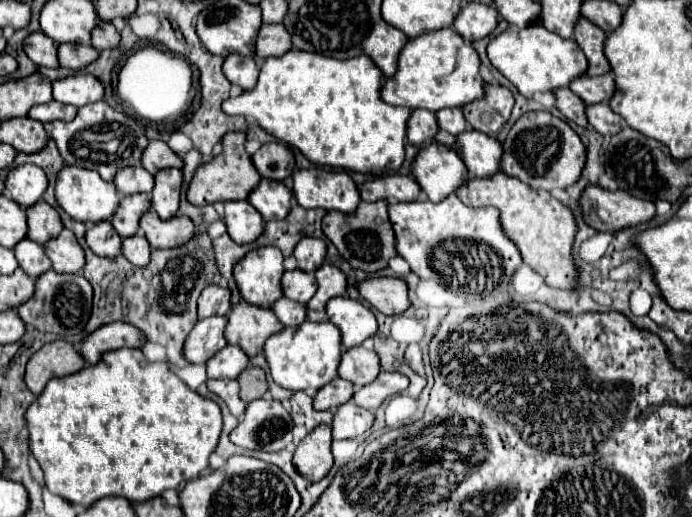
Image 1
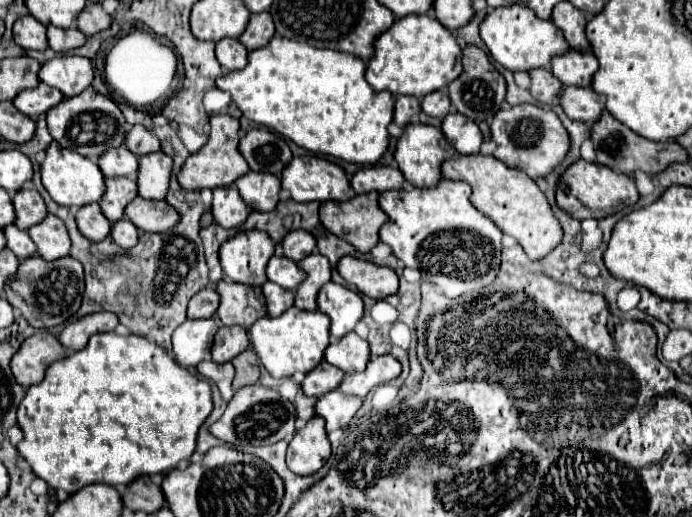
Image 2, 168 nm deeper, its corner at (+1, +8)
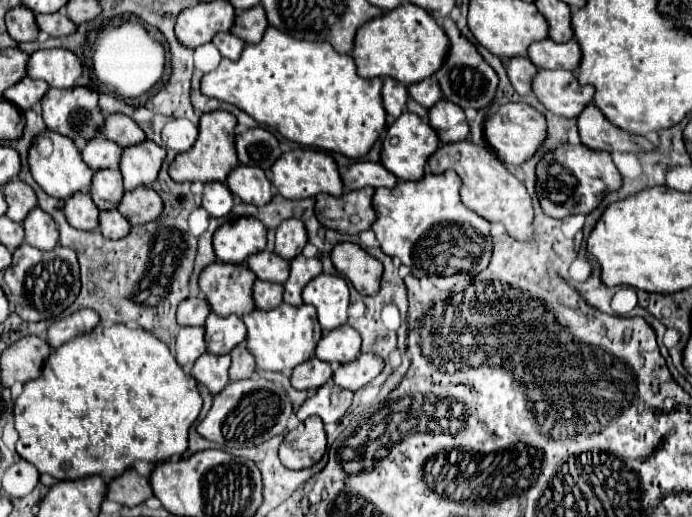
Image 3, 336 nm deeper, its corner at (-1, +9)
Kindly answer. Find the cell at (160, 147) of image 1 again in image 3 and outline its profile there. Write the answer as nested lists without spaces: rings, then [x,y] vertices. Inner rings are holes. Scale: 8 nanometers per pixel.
[[[120,112],[104,118],[104,126],[100,128],[100,134],[104,134],[104,138],[116,142],[122,148],[142,142],[146,138],[146,134],[140,130],[140,126],[134,120]]]

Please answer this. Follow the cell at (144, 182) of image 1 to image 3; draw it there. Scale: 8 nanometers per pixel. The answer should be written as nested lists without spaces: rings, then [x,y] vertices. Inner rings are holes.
[[[92,138],[88,140],[82,150],[80,150],[82,160],[92,168],[92,170],[100,170],[100,168],[118,168],[118,160],[120,160],[120,146],[116,146],[114,142],[108,142],[106,138]]]

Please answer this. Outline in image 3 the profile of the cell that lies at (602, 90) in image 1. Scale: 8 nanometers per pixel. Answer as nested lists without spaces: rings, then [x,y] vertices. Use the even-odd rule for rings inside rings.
[[[550,38],[532,42],[528,46],[528,58],[534,66],[544,66],[548,70],[564,68],[564,70],[576,70],[580,64],[580,46],[576,40],[570,42],[552,42]]]

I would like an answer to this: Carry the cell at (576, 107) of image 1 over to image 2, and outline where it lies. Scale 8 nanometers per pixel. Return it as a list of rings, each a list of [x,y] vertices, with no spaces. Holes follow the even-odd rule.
[[[538,69],[538,71],[530,71],[532,77],[532,87],[530,93],[546,105],[560,105],[562,99],[562,83],[558,77],[550,75],[548,69]]]

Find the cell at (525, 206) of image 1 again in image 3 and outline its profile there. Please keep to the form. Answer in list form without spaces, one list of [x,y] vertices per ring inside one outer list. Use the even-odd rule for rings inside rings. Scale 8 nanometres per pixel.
[[[470,140],[440,144],[440,148],[428,158],[428,166],[432,172],[444,172],[452,168],[462,180],[460,198],[464,206],[474,210],[478,216],[486,218],[488,222],[502,222],[506,226],[506,232],[516,240],[526,242],[532,238],[532,198],[526,192],[524,184],[504,168],[504,164],[490,148],[476,146]]]

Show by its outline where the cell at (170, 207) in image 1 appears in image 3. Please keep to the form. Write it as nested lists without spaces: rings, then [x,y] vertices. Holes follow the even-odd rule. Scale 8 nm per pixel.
[[[144,140],[140,144],[124,148],[120,156],[124,188],[134,190],[134,186],[150,186],[158,178],[158,170],[164,158],[166,150],[152,140]]]

